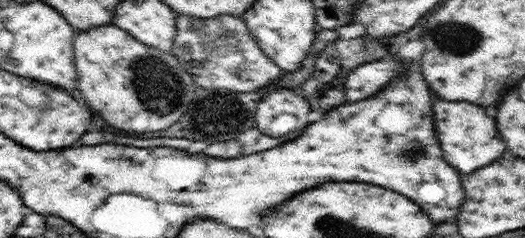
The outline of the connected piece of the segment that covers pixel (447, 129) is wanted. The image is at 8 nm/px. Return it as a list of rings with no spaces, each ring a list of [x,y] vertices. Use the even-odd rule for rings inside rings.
[[[434,98],[432,110],[434,110],[434,126],[436,126],[436,134],[438,134],[438,142],[442,146],[444,158],[454,168],[458,168],[458,172],[470,174],[482,166],[488,166],[506,150],[506,144],[496,128],[496,120],[488,116],[488,112],[482,106],[468,104],[464,100],[448,102],[448,100]]]

